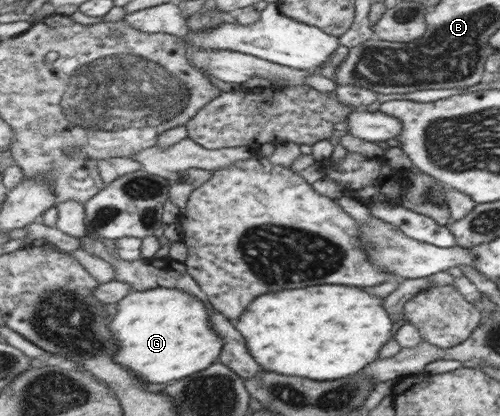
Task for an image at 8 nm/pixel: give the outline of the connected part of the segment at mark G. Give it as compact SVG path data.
M177 288L129 292L117 303L111 330L120 351L115 361L135 371L149 385L165 385L209 367L222 353L223 339L209 327L210 314L198 298Z

